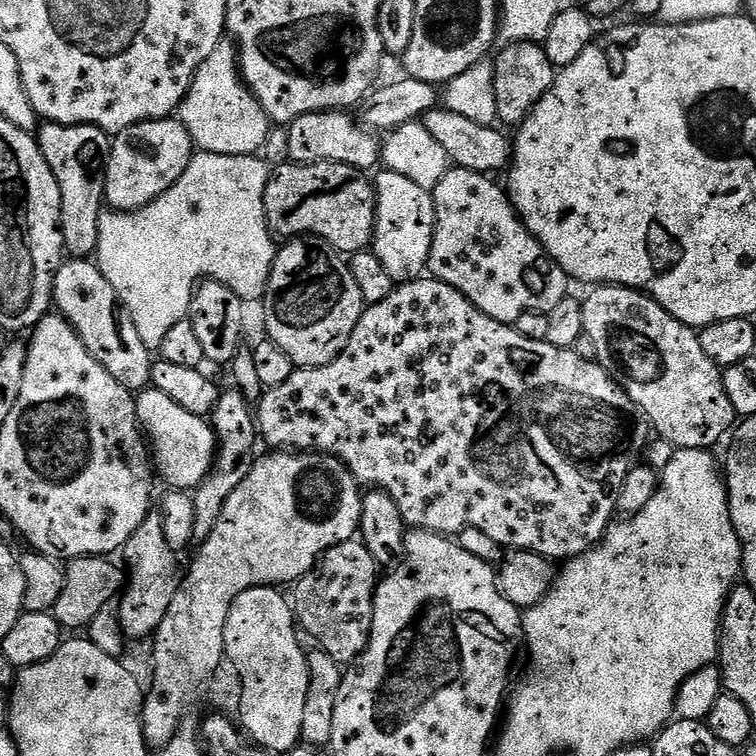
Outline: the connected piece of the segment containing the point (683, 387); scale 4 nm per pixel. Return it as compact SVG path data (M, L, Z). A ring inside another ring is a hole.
M596 286L589 292L588 300L583 301L584 334L594 342L600 367L607 368L621 390L642 409L651 431L673 449L715 449L715 444L733 431L738 417L726 392L723 371L702 350L697 329L678 322L660 303L635 288Z

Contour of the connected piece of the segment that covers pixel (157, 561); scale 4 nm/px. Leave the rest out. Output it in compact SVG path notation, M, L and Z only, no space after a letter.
M150 514L146 518L146 522L134 532L130 542L126 542L122 549L123 556L123 563L126 568L128 563L127 571L130 575L118 600L120 628L129 641L147 641L155 637L158 626L162 626L162 620L170 610L170 602L174 602L174 594L178 594L178 586L182 583L181 557L174 550L170 550L170 542L166 542L163 515Z

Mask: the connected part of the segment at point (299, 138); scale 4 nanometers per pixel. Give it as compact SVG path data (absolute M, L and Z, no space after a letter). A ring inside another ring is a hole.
M344 110L311 112L290 125L287 156L293 164L345 163L352 168L369 170L382 160L382 144L375 131L351 120Z

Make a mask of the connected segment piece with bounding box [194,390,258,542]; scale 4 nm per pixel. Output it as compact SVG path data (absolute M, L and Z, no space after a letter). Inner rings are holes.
M239 390L221 391L220 400L210 417L212 429L216 432L218 453L216 463L207 478L195 489L196 514L194 520L194 534L196 540L203 542L210 538L210 534L218 526L218 518L224 509L224 503L234 494L234 490L250 474L252 465L256 463L257 453L252 453L258 444L258 425L254 419L250 403Z

